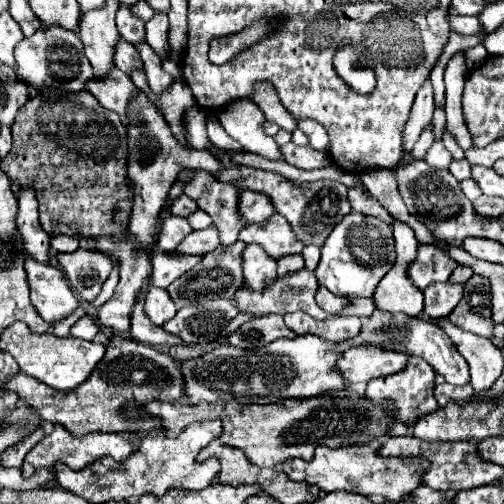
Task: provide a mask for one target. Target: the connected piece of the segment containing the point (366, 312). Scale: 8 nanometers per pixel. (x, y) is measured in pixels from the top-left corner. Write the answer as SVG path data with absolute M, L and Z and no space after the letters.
M359 298L359 300L351 300L351 304L341 312L341 316L367 318L373 314L373 310L375 310L375 302L371 298Z

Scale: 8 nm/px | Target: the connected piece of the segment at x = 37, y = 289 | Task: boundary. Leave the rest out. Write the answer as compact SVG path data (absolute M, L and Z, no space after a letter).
M31 256L25 260L25 270L29 276L31 304L37 308L43 320L55 324L79 308L79 300L69 288L61 270L43 266L37 260L31 260Z

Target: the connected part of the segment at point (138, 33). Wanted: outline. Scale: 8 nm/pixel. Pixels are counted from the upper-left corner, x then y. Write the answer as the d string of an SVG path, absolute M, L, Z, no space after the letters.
M119 8L117 12L117 30L123 40L129 44L141 44L145 42L145 24L133 16L129 8Z

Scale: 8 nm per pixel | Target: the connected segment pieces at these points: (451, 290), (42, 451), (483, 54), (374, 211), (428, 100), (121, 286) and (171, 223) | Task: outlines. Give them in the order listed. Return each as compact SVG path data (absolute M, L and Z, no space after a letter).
M443 282L443 284L431 284L431 288L423 290L425 294L425 316L429 320L447 318L453 308L463 298L463 284Z
M59 424L53 426L51 434L45 434L45 438L35 444L31 448L31 452L25 456L25 464L33 466L33 468L53 468L55 462L65 462L69 468L73 470L81 470L101 458L113 458L117 462L123 462L125 458L129 458L133 452L131 442L127 438L123 438L123 434L91 434L91 436L83 436L83 438L75 438L71 436L65 428L59 428Z
M483 44L465 50L465 66L467 66L467 70L473 70L473 68L481 66L485 62L485 58L487 58L487 50L483 48Z
M357 186L357 188L351 188L349 190L349 204L355 212L361 212L361 214L367 214L367 216L375 216L387 224L393 224L393 218L391 214L363 188L363 186Z
M427 80L427 82L423 82L423 86L419 88L419 92L417 92L417 96L415 96L415 102L413 102L409 120L407 120L405 130L403 130L403 148L405 148L405 152L411 152L411 150L413 150L413 144L417 142L419 134L421 134L423 128L431 122L433 110L435 110L433 86L431 86L431 82Z
M127 236L119 246L111 244L111 240L97 240L97 244L105 252L119 256L119 266L121 266L121 278L115 288L115 294L107 304L99 308L97 320L101 326L117 334L123 334L129 332L133 306L137 302L143 284L147 284L151 276L151 262L147 256L143 260L135 260L135 256L131 256L131 248L127 248Z
M171 214L165 216L163 232L159 234L159 244L157 244L159 252L171 252L191 232L193 232L193 228L189 226L187 218L179 218L179 216L171 216Z

